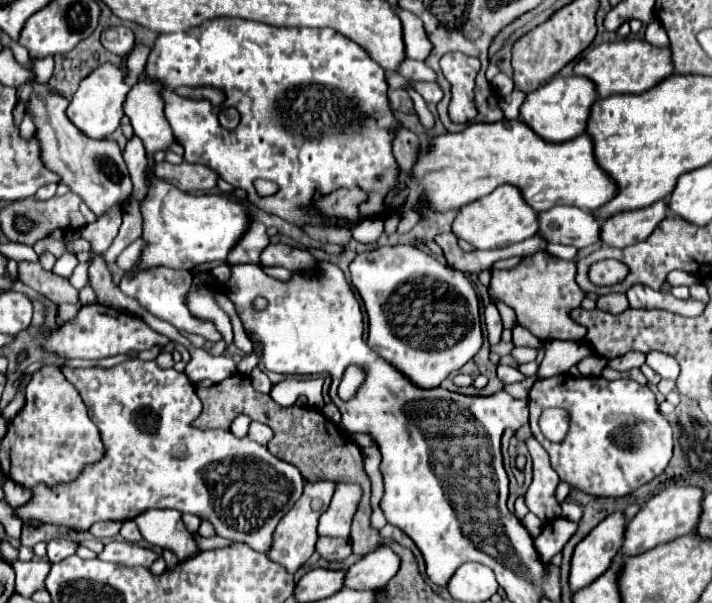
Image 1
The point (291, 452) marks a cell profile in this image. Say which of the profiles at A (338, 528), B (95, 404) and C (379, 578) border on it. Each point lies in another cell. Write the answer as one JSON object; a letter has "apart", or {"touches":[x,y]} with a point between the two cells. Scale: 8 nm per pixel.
{"A":{"touches":[358,504]},"B":{"touches":[198,416]},"C":{"touches":[373,550]}}

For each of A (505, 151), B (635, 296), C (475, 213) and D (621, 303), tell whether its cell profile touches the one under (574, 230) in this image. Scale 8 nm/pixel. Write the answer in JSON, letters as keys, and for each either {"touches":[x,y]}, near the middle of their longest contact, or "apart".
{"A":{"touches":[567,204]},"B":"apart","C":{"touches":[538,223]},"D":"apart"}

